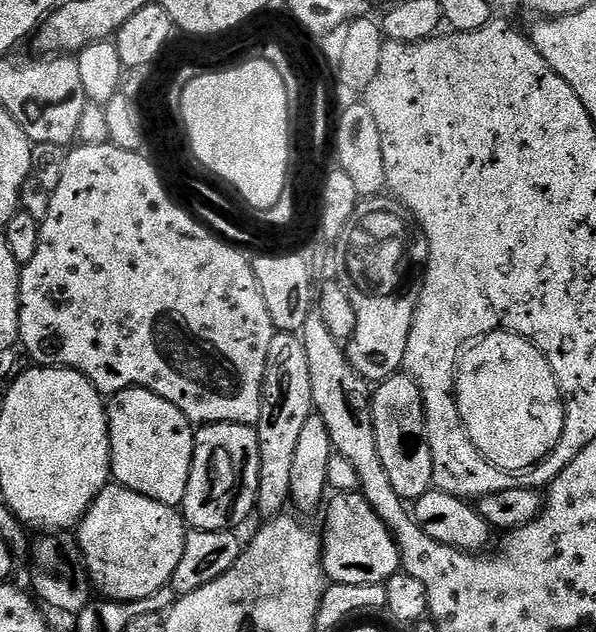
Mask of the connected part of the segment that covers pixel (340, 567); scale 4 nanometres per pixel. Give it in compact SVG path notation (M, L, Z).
M355 490L335 493L327 501L323 512L322 563L325 577L331 583L346 586L383 584L401 571L400 551L392 537L392 531L385 526L382 518L378 518L378 514L374 514L370 502L366 502L361 492Z

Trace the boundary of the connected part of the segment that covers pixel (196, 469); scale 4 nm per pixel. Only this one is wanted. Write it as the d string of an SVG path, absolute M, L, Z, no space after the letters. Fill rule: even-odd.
M205 424L196 432L190 482L182 515L197 532L226 532L253 515L258 494L260 447L251 424Z

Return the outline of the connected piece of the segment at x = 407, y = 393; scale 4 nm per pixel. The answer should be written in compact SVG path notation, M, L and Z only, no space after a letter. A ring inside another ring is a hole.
M397 374L379 381L371 398L374 443L378 446L382 470L386 470L386 478L390 478L390 486L394 487L400 500L415 502L422 494L431 491L434 478L434 458L424 433L422 392L412 378Z

